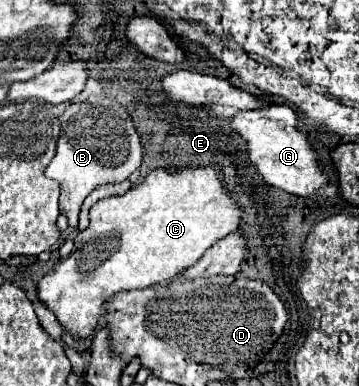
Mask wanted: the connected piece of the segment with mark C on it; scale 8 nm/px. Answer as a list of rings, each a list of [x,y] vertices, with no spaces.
[[[211,167],[185,169],[181,173],[153,169],[143,183],[133,185],[125,195],[105,197],[91,207],[89,227],[75,237],[73,253],[61,259],[53,271],[43,275],[37,285],[37,297],[49,311],[53,311],[63,331],[77,335],[79,339],[87,339],[95,333],[97,321],[101,313],[105,313],[105,303],[111,297],[123,291],[173,281],[181,271],[195,265],[215,241],[235,231],[239,217],[239,207],[223,189]]]

